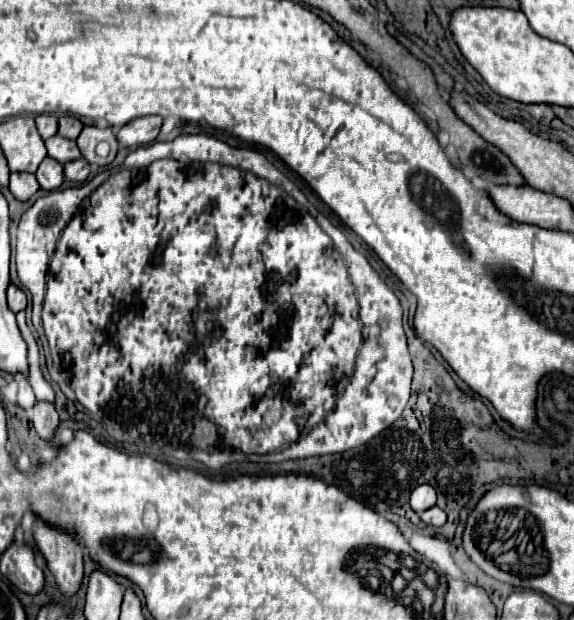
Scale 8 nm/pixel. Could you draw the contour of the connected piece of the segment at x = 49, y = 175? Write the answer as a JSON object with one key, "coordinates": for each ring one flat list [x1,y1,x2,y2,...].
{"coordinates":[[45,157,37,169,37,181,41,185,41,189,45,191,55,191,61,183,63,183,63,163,51,159,51,157]]}

